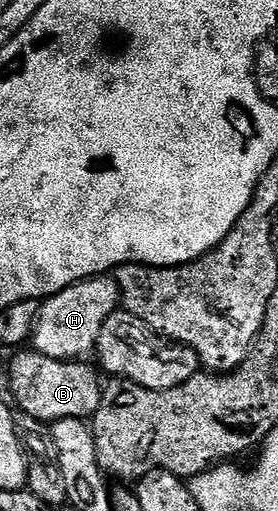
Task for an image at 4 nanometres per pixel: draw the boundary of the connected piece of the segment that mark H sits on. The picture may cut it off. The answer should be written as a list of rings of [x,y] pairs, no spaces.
[[[111,274],[93,276],[89,280],[82,280],[79,284],[74,284],[65,290],[61,290],[55,296],[47,297],[46,300],[42,301],[39,320],[35,323],[34,351],[54,360],[87,358],[87,355],[92,355],[95,352],[95,343],[101,334],[101,326],[105,326],[105,318],[109,318],[109,314],[113,314],[120,307],[120,304],[119,287],[114,275]]]

